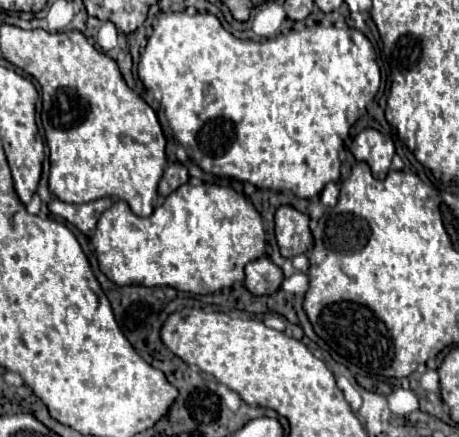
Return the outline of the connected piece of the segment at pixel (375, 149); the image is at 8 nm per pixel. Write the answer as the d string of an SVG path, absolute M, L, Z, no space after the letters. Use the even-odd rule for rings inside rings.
M363 129L351 145L351 153L355 159L369 163L375 179L385 179L391 167L391 157L395 153L393 141L385 135L381 135L375 129Z

